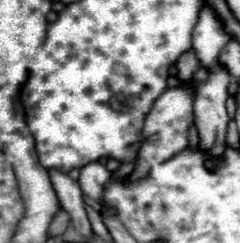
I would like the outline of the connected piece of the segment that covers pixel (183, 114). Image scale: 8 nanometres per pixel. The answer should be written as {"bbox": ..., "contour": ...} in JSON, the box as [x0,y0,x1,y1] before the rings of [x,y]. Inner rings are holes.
{"bbox":[131,87,195,179],"contour":[[[171,87],[153,103],[153,109],[149,111],[149,115],[145,119],[143,141],[141,141],[141,147],[139,147],[139,161],[137,161],[135,171],[131,173],[131,179],[145,177],[145,173],[149,171],[153,161],[163,163],[163,161],[167,161],[169,157],[173,157],[175,153],[183,151],[189,145],[187,131],[189,131],[189,125],[193,123],[193,113],[191,113],[193,97],[195,97],[195,89]]]}

